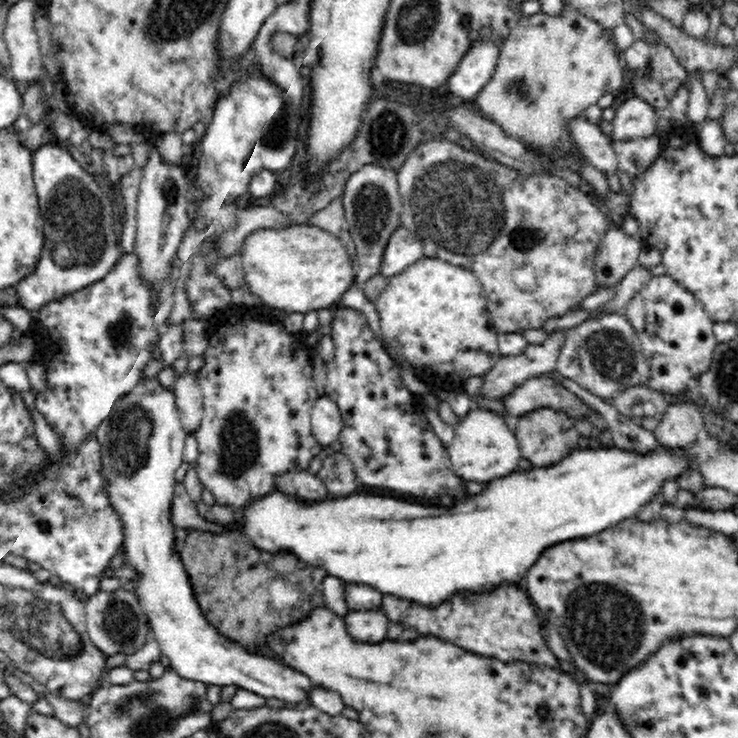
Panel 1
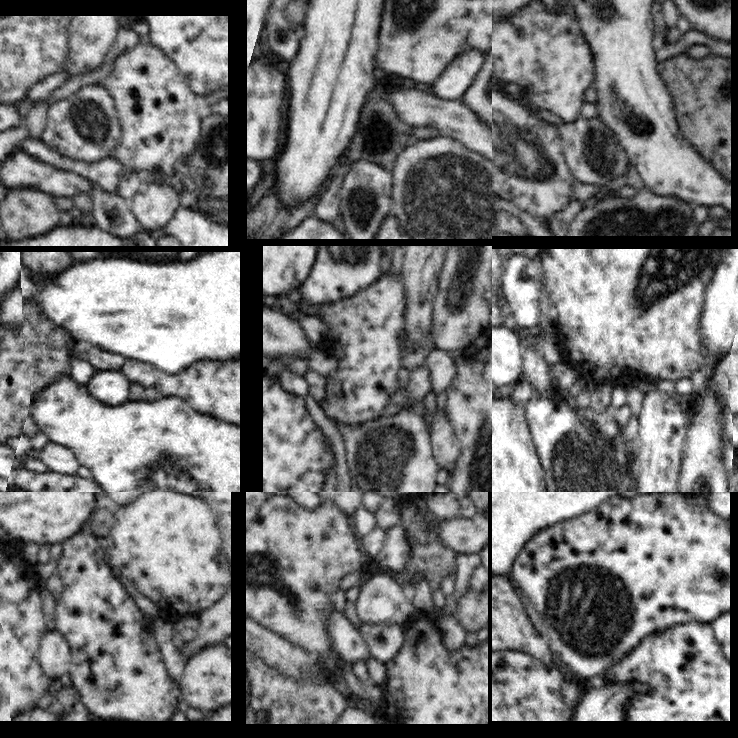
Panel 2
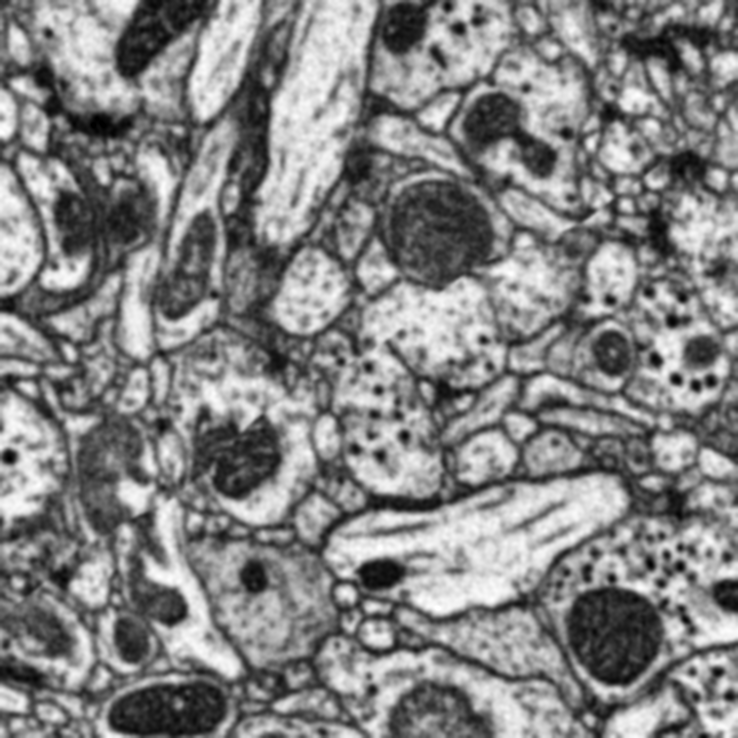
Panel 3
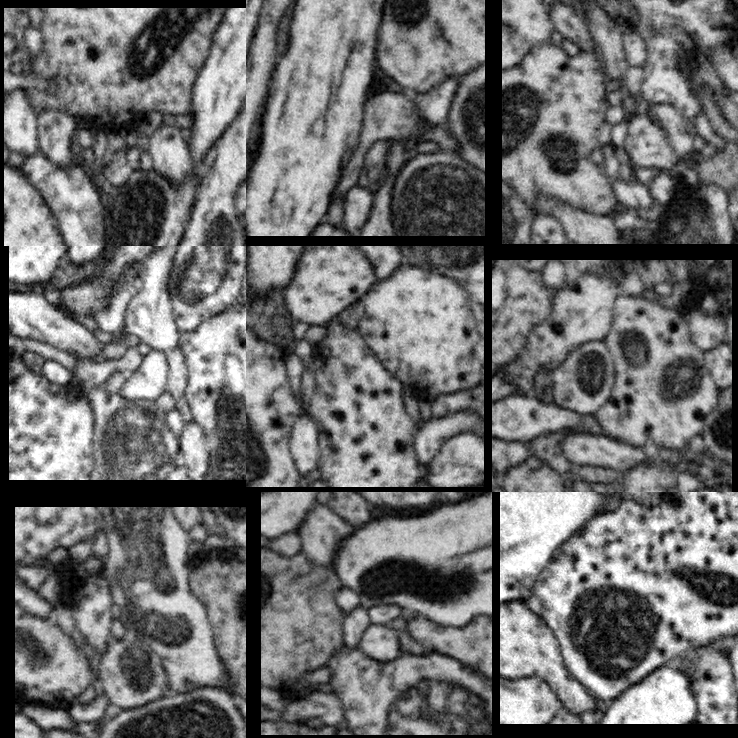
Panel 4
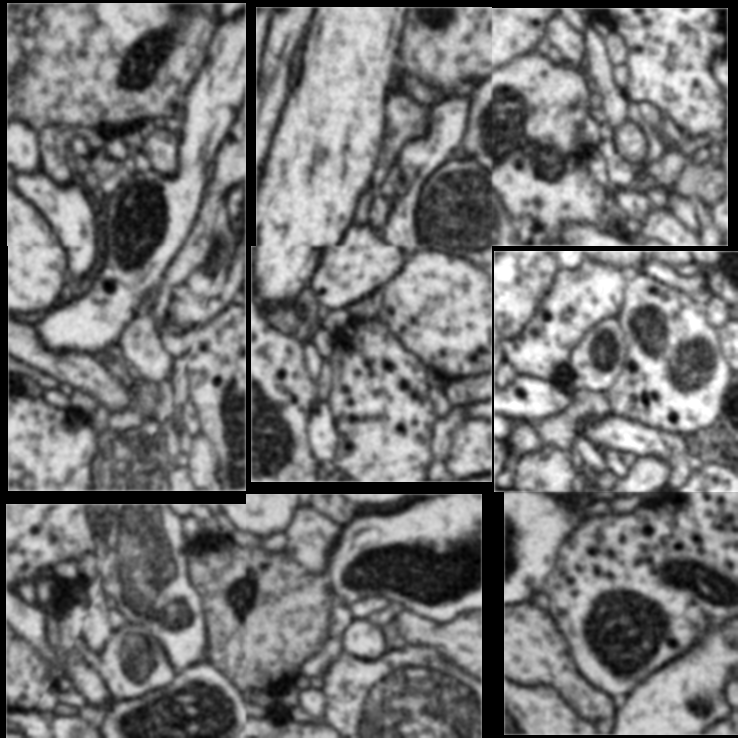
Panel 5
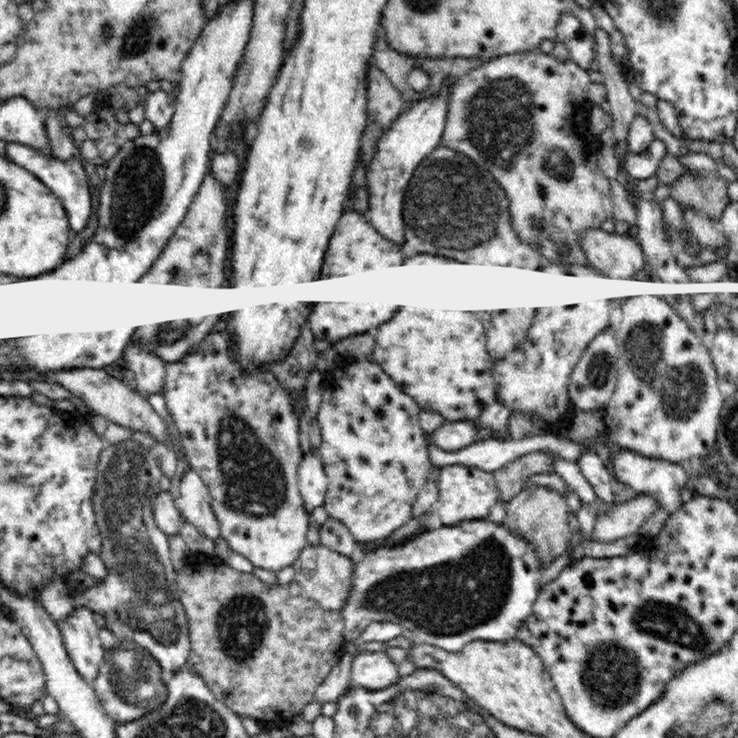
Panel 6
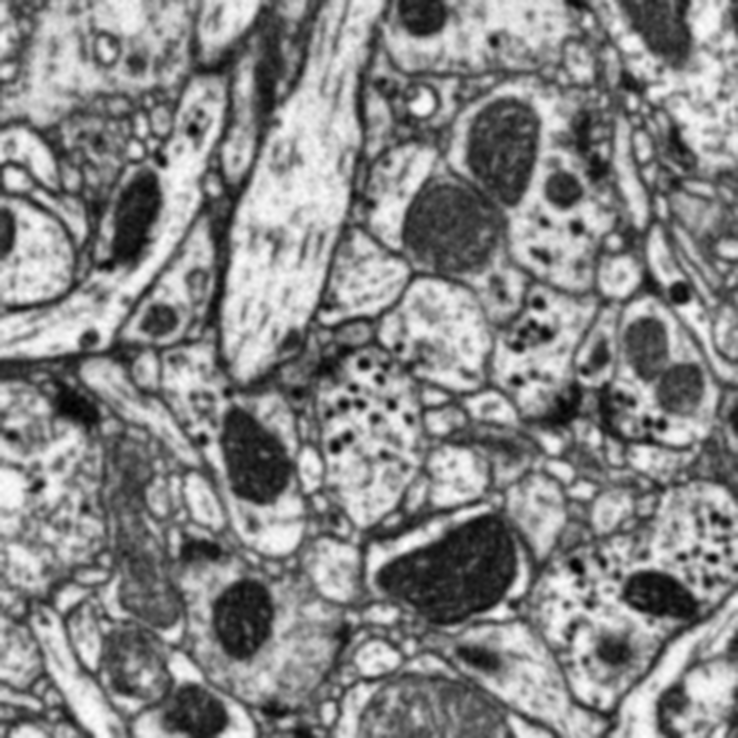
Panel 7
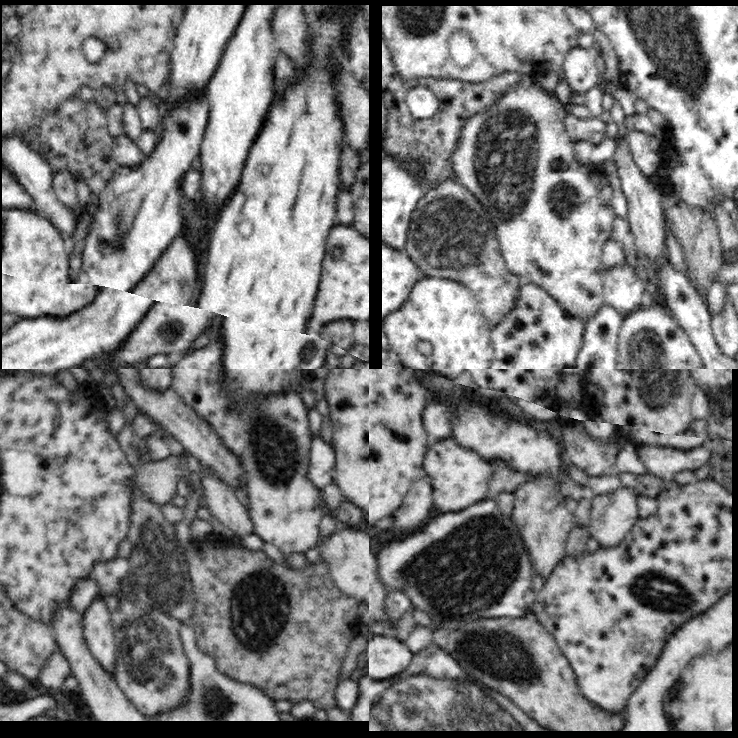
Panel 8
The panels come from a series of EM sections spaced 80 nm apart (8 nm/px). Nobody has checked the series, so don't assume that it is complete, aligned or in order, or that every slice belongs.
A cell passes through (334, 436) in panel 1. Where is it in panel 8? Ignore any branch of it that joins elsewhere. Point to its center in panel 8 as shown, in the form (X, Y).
(322, 455)

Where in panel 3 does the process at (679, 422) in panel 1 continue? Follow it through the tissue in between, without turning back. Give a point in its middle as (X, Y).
(671, 454)

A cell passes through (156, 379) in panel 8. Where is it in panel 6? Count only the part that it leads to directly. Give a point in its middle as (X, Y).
(149, 371)

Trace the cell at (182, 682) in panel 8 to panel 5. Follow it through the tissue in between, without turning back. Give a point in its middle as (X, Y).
(134, 663)

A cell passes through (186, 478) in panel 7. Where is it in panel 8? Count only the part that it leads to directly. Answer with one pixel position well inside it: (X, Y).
(221, 501)

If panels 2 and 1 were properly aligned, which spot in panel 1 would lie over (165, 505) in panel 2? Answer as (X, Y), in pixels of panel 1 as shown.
(435, 277)

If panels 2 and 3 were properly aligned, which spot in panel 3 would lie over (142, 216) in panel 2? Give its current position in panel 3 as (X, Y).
(665, 450)

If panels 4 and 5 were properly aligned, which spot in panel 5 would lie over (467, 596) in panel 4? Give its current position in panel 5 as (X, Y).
(448, 589)

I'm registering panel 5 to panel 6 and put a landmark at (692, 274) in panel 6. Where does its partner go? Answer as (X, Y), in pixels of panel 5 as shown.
(699, 270)

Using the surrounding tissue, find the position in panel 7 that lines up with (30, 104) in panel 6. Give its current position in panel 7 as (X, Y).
(30, 120)

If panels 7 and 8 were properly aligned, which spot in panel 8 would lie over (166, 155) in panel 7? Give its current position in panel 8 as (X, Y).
(154, 156)

